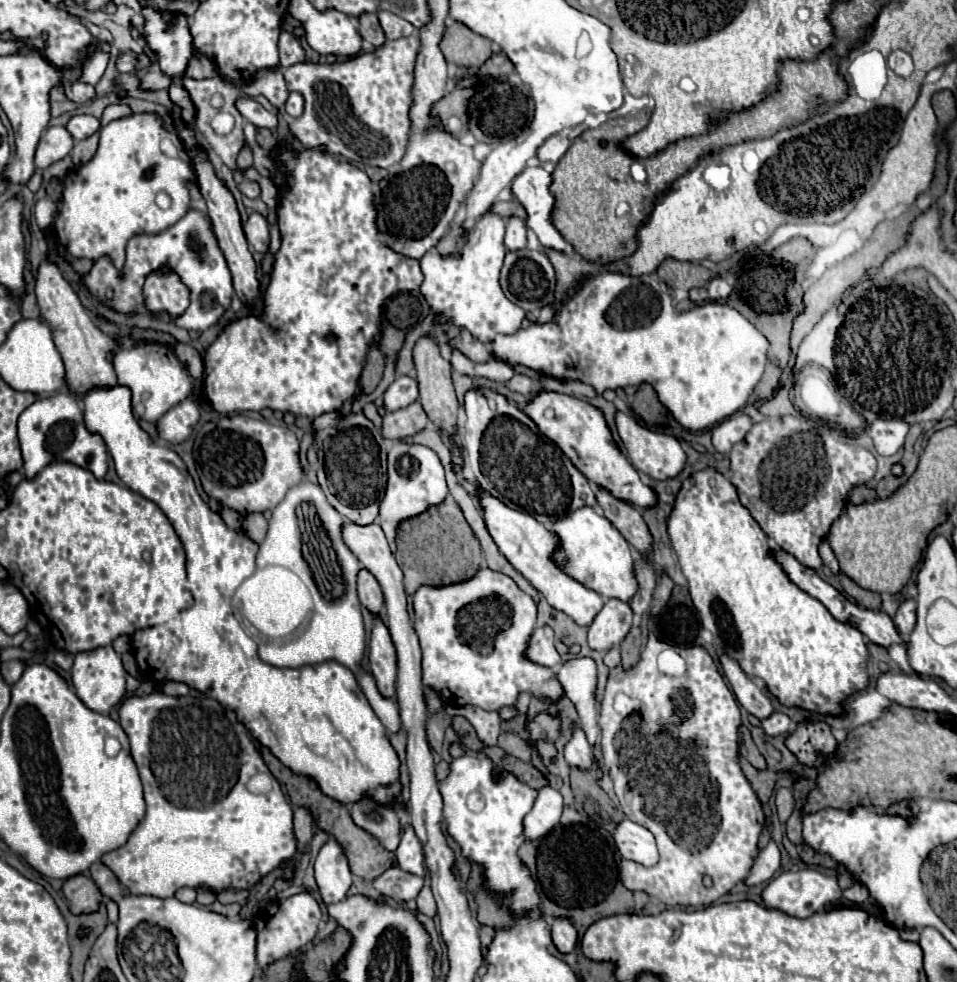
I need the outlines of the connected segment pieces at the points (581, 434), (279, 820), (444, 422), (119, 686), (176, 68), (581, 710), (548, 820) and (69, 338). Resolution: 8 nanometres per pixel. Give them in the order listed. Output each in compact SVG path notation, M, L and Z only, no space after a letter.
M542 392L538 394L528 408L524 410L540 428L544 436L548 436L552 442L556 442L562 452L572 460L572 464L594 484L606 488L616 498L626 500L630 504L648 508L656 504L656 494L650 486L642 484L638 472L630 466L626 456L620 452L620 448L614 444L612 434L602 418L602 412L578 398L556 394L556 392Z
M154 692L148 696L130 696L122 702L120 710L120 726L122 730L128 734L130 738L130 750L132 750L132 758L138 766L142 784L144 784L144 800L146 800L146 816L142 820L142 824L138 824L138 828L132 832L130 840L122 846L116 848L112 852L106 852L102 856L102 862L114 872L114 876L118 878L118 882L128 888L130 894L148 894L148 896L158 896L158 898L172 898L176 894L178 888L210 888L216 894L224 892L224 890L252 890L264 876L268 876L270 872L274 872L276 868L282 868L282 878L286 882L290 882L294 878L296 866L298 866L298 846L296 846L296 836L294 836L294 826L292 826L292 808L286 802L286 796L278 784L278 780L272 780L272 790L266 794L252 794L248 792L246 784L248 780L256 774L256 772L268 772L262 756L256 750L254 740L250 738L250 734L246 732L244 724L238 722L236 714L232 710L224 710L214 698L210 696L182 696L182 698L174 698L174 696L166 696L162 692Z
M430 334L418 338L416 346L414 346L414 364L418 370L418 388L420 388L420 402L426 408L426 414L434 420L434 424L440 426L440 430L446 434L450 432L450 428L458 428L456 426L456 392L452 386L452 366L446 358L442 358L440 348L438 348L438 340L432 338Z
M102 646L96 648L94 652L82 652L74 656L74 666L72 666L72 684L76 690L76 696L94 712L108 714L124 696L126 692L126 672L122 668L120 654L114 652L112 646Z
M144 8L142 10L146 24L144 24L144 38L148 42L148 46L158 54L158 64L162 68L162 72L166 72L168 76L172 76L174 80L180 78L184 74L184 68L188 64L188 60L194 56L194 48L192 48L192 40L190 40L190 30L186 24L184 16L168 16L168 14L158 14L152 8Z
M576 656L558 666L558 678L564 686L566 696L572 700L578 712L580 726L586 732L590 746L598 746L602 730L598 726L600 710L596 700L596 686L598 686L596 662L588 656Z
M546 786L538 790L538 800L530 814L526 816L526 838L540 838L548 834L562 818L564 800L558 790Z
M48 258L38 268L36 298L38 298L38 306L40 306L46 322L52 328L56 348L62 354L68 384L80 394L88 392L94 386L114 386L116 372L114 372L110 354L120 346L120 340L106 336L104 332L100 332L94 326L94 322L92 322L90 314L86 312L86 308L82 306L78 294L72 290L68 280L62 276L58 264Z

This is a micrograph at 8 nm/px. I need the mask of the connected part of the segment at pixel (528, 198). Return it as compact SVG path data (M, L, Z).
M530 166L514 178L512 194L528 212L528 228L532 228L544 248L554 248L558 252L572 254L572 244L556 230L552 224L554 196L550 192L552 174L542 166Z

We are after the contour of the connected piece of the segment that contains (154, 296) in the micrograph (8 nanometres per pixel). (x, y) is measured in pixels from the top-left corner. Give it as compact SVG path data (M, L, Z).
M170 266L150 272L142 294L146 312L156 318L166 318L168 322L180 318L190 306L190 290Z

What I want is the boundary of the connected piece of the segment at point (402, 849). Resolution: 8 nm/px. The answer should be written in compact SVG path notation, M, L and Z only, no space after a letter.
M402 814L402 824L406 826L404 830L404 836L400 840L400 846L396 850L396 860L398 860L398 866L410 874L416 874L416 876L422 876L422 878L428 878L428 868L424 866L424 850L422 850L422 844L420 840L416 838L412 826L408 824L408 816Z

